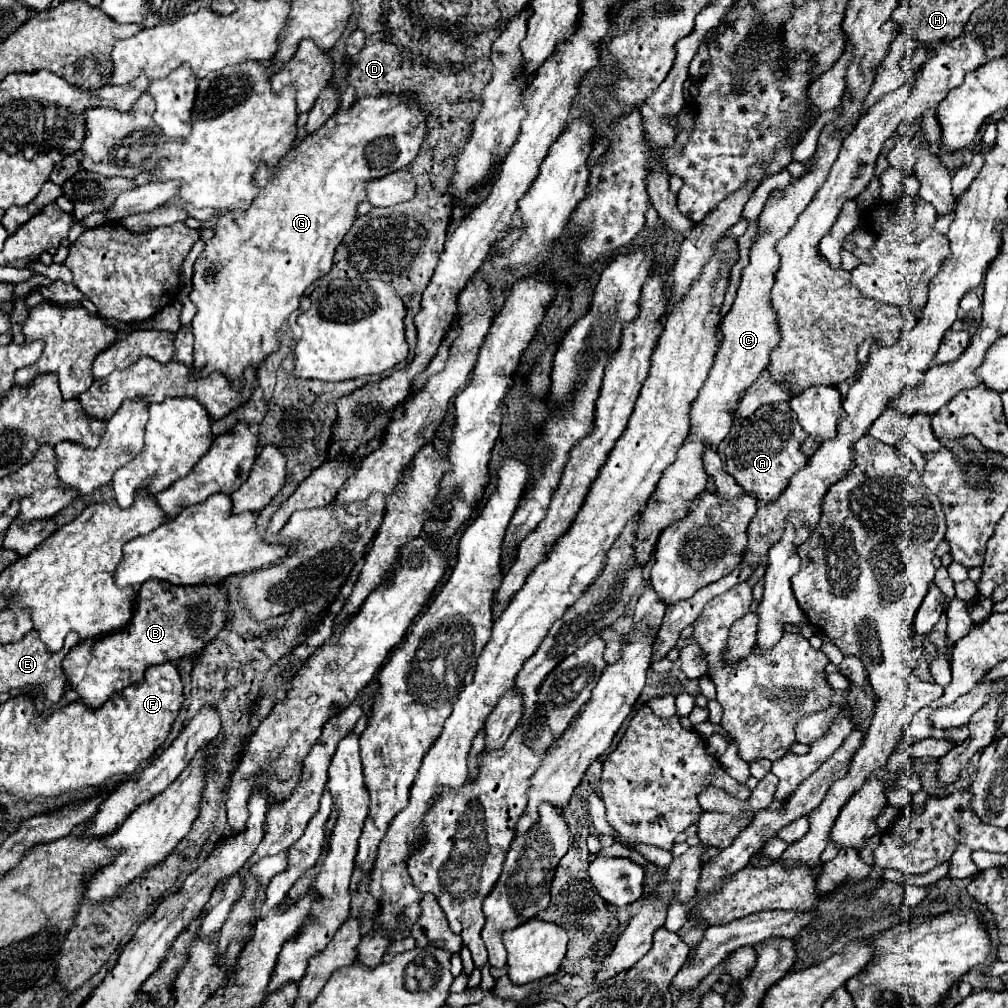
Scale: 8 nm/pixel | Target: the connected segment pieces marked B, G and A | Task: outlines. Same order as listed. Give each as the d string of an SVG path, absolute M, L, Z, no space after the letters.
M148 580L140 586L136 610L128 626L96 638L90 650L82 650L82 644L78 644L64 658L62 668L80 700L90 708L100 708L112 694L140 682L148 666L198 656L200 648L204 648L208 640L214 640L224 628L226 608L228 594L220 588L220 584L178 588L164 580Z
M392 92L366 96L356 100L346 112L330 116L324 128L304 136L280 158L276 168L268 168L268 164L258 168L258 196L246 212L226 212L218 218L216 236L206 242L204 252L194 264L190 298L198 308L192 332L194 368L202 368L200 375L222 372L238 388L246 368L258 368L268 354L278 350L282 322L300 308L304 290L330 272L336 246L352 228L358 204L366 200L364 184L410 166L428 136L428 116L416 100L404 100Z
M788 404L762 406L742 422L738 434L724 448L726 470L750 496L772 502L788 488L788 478L808 464L808 458L800 452L800 444L806 436L808 434L800 428L796 414Z

